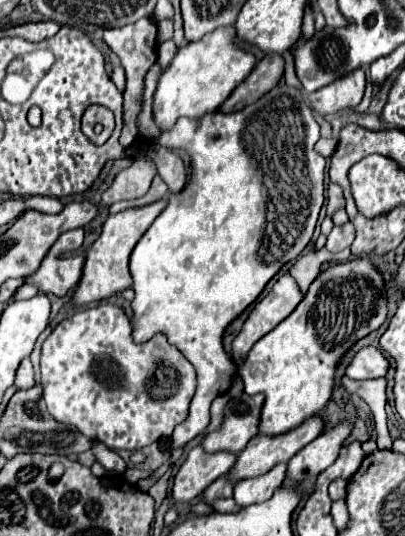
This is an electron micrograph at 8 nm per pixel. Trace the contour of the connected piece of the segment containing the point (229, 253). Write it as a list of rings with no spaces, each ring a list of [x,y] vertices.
[[[287,84],[275,86],[265,96],[261,96],[257,102],[253,102],[253,104],[249,104],[243,110],[233,112],[233,114],[213,112],[213,114],[207,114],[205,118],[201,118],[199,122],[193,122],[189,118],[179,118],[177,124],[173,126],[173,130],[169,130],[169,134],[161,134],[161,138],[159,138],[161,146],[183,148],[189,154],[189,158],[191,158],[191,180],[181,192],[171,192],[169,194],[165,210],[159,214],[159,218],[149,226],[149,230],[137,242],[137,246],[131,254],[129,268],[131,268],[131,276],[133,276],[133,288],[135,288],[135,298],[133,298],[133,312],[135,312],[133,334],[135,334],[135,340],[145,342],[155,332],[167,334],[169,342],[175,344],[183,352],[183,356],[193,364],[193,368],[197,372],[197,390],[195,390],[195,396],[191,400],[189,414],[187,414],[185,422],[181,422],[171,436],[173,438],[173,448],[183,446],[185,442],[193,440],[197,434],[201,434],[207,428],[211,402],[229,388],[229,382],[235,376],[235,364],[229,358],[229,354],[223,350],[223,344],[221,344],[223,330],[227,328],[227,324],[233,318],[237,318],[263,292],[267,282],[281,270],[281,266],[285,266],[289,260],[295,260],[301,254],[301,250],[309,244],[309,240],[313,236],[313,230],[315,230],[315,224],[317,224],[317,218],[319,218],[319,210],[321,210],[323,200],[325,200],[325,196],[323,196],[323,192],[325,192],[325,158],[313,150],[317,140],[319,140],[319,124],[313,118],[313,112],[309,108],[309,100],[305,98],[305,94],[301,90],[291,88]]]

